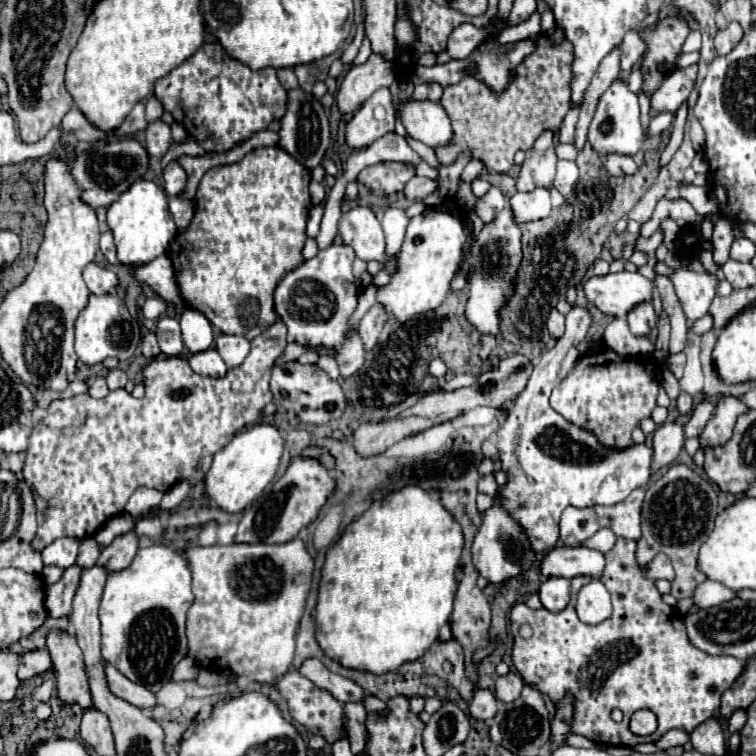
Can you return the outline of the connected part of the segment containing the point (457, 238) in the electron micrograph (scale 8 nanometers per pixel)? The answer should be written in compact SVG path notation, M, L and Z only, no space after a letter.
M425 211L415 215L407 227L407 235L397 259L397 271L387 287L377 291L377 301L389 315L401 323L437 309L451 293L451 281L463 261L463 247L469 243L469 231L461 219L445 211Z

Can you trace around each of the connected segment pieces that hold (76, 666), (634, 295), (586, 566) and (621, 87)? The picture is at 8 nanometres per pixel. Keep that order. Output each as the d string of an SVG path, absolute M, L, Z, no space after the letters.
M51 631L47 637L47 651L57 675L57 693L65 703L77 703L83 709L91 709L89 681L83 665L83 653L77 639L65 631Z
M609 273L605 277L591 277L585 281L585 295L589 303L599 307L603 313L625 319L627 313L643 303L651 301L653 281L641 273Z
M555 547L541 561L541 573L545 577L577 577L591 575L593 579L601 577L605 567L603 553L585 549L585 547Z
M615 81L599 99L597 113L589 127L589 143L599 155L619 153L619 155L635 155L643 145L643 129L639 121L639 103L637 95L627 89L623 81Z

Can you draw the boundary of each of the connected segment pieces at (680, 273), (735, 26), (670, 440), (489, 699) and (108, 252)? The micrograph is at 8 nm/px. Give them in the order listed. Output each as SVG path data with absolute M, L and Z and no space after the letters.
M665 263L655 265L657 273L665 273L673 282L681 307L689 319L699 319L707 313L719 279L713 273L697 273L683 267L671 269Z
M729 23L727 29L719 31L717 37L715 37L715 47L717 47L717 53L719 55L727 55L739 41L743 39L743 29L739 23Z
M665 423L665 425L657 427L653 433L653 445L651 445L651 449L653 449L651 469L655 469L655 473L657 473L659 469L673 463L683 447L683 441L685 441L683 425Z
M477 689L473 701L469 703L469 713L475 719L481 719L481 721L487 721L487 719L495 717L495 713L497 713L495 695L491 691L487 691L487 689Z
M105 231L101 233L101 253L105 255L105 259L113 265L117 265L117 257L115 257L115 243L113 243L113 233L111 231Z

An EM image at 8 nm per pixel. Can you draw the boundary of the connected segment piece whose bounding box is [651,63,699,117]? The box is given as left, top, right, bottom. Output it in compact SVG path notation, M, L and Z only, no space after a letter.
M695 63L685 69L677 69L673 75L669 75L657 89L657 93L651 97L651 117L659 115L661 111L677 111L693 91L697 71L699 65Z

